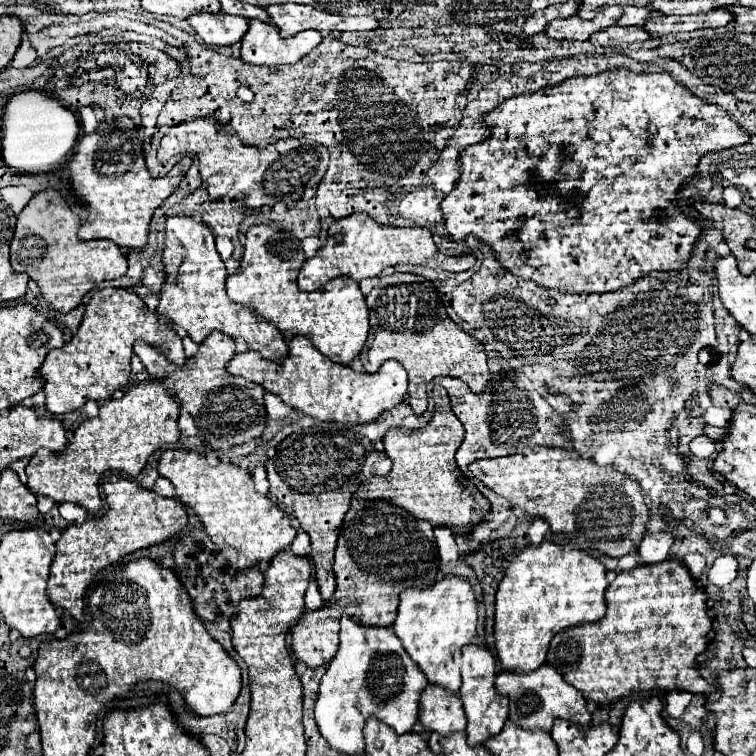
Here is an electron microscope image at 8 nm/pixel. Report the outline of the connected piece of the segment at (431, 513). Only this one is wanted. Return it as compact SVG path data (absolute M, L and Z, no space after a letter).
M440 385L434 387L434 403L436 403L436 411L434 411L434 417L430 419L428 427L422 427L422 429L400 427L400 429L390 429L384 435L384 449L386 449L386 453L394 465L392 465L388 475L372 477L372 479L364 481L358 487L356 495L360 499L386 499L386 501L410 511L414 517L430 521L436 527L438 525L450 525L454 529L454 533L470 533L472 527L478 525L486 517L486 513L490 511L490 501L476 489L476 485L456 465L454 455L456 455L456 451L464 439L464 427L458 421L458 417L452 413L448 393Z

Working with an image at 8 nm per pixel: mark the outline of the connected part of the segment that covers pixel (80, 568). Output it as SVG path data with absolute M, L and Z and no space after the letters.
M104 475L102 489L108 501L106 511L102 515L90 517L82 525L66 527L62 537L56 541L56 555L50 565L48 597L52 605L66 609L80 623L84 621L82 595L100 569L118 563L122 557L138 549L166 541L186 525L186 509L174 497L162 497L150 489L144 489L136 481L126 481L116 475Z

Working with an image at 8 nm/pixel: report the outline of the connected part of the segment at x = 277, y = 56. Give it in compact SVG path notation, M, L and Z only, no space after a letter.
M260 19L250 21L250 29L242 39L242 61L252 65L284 65L296 63L306 57L312 49L320 45L324 33L320 31L304 31L300 35L292 35L282 39L276 31L276 25L264 23Z

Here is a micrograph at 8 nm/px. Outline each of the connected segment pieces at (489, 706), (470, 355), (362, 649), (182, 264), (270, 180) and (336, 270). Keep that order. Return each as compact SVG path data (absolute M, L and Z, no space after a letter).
M470 643L462 649L462 687L460 697L464 701L464 711L468 717L468 743L480 745L486 739L498 735L508 719L508 697L500 695L494 685L496 679L496 659L482 643Z
M414 273L380 277L366 301L370 309L370 335L360 353L364 371L376 373L386 359L400 361L410 377L408 403L416 415L422 415L428 407L426 385L434 377L458 377L468 383L474 393L484 391L488 383L488 365L482 343L448 317L438 289L426 277Z
M342 615L340 619L340 647L334 659L328 663L328 669L320 681L318 689L318 701L316 701L316 723L320 727L322 737L330 743L332 749L348 753L348 755L364 755L364 723L370 715L376 715L382 723L396 729L396 733L408 733L412 731L416 719L418 719L418 699L424 691L428 679L424 679L424 673L412 659L408 659L408 653L404 651L400 639L396 639L396 633L392 627L374 627L374 625L362 625L350 619L348 615Z
M168 217L164 231L166 239L162 263L166 271L166 283L160 291L156 313L168 317L170 323L190 335L196 343L202 343L212 331L222 331L232 339L246 339L248 347L262 353L270 361L286 359L288 347L280 331L266 319L260 319L260 315L256 315L250 307L232 303L228 299L224 287L228 273L214 247L214 233L202 221L194 221L192 217Z
M196 117L196 119L184 121L176 127L170 127L168 133L162 137L160 151L164 157L174 155L174 153L196 155L200 161L200 175L202 175L202 181L206 181L208 195L212 199L230 195L232 199L244 201L250 209L258 209L264 205L274 207L278 201L284 201L288 205L300 201L304 195L304 189L306 187L316 189L328 169L328 151L324 145L318 145L310 139L282 139L282 143L274 143L264 149L250 147L250 145L244 145L232 129L228 129L224 123L218 123L214 117Z
M352 213L330 225L326 243L314 257L304 261L298 273L298 287L302 291L316 291L330 279L342 275L352 277L354 281L362 281L366 277L378 277L384 267L394 267L400 263L424 265L424 261L434 253L436 245L428 227L388 227L372 221L366 213Z

